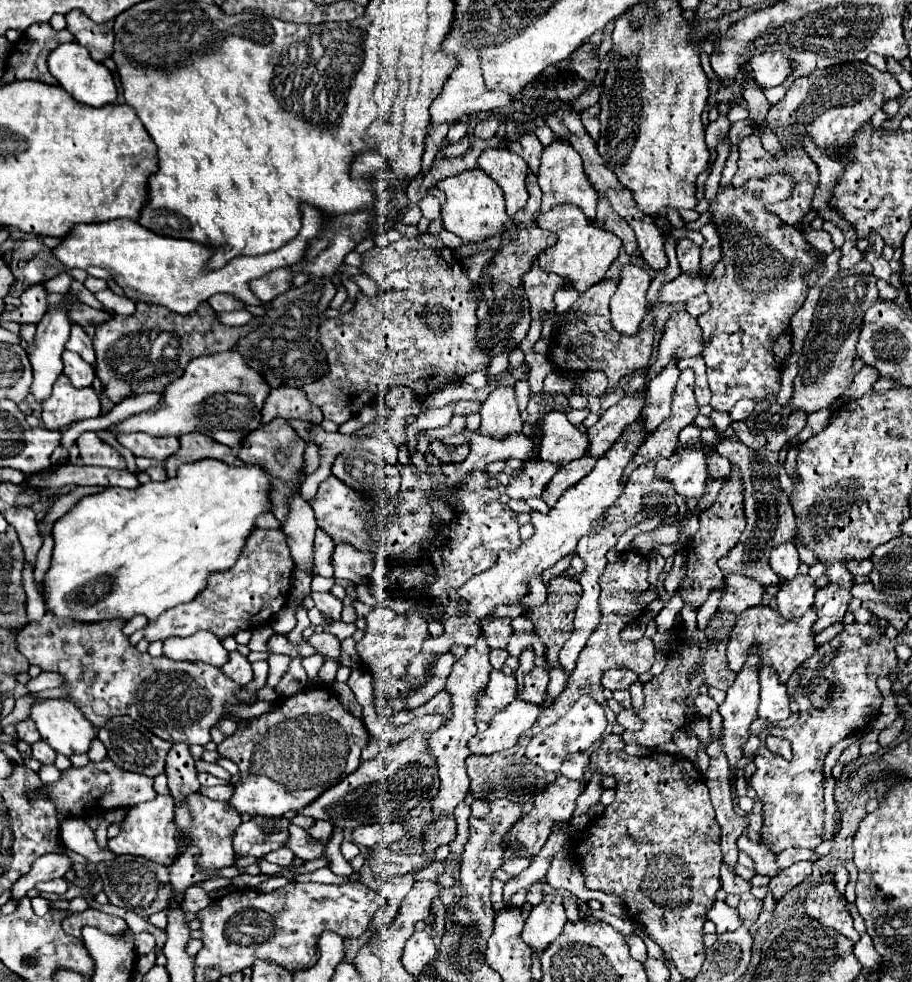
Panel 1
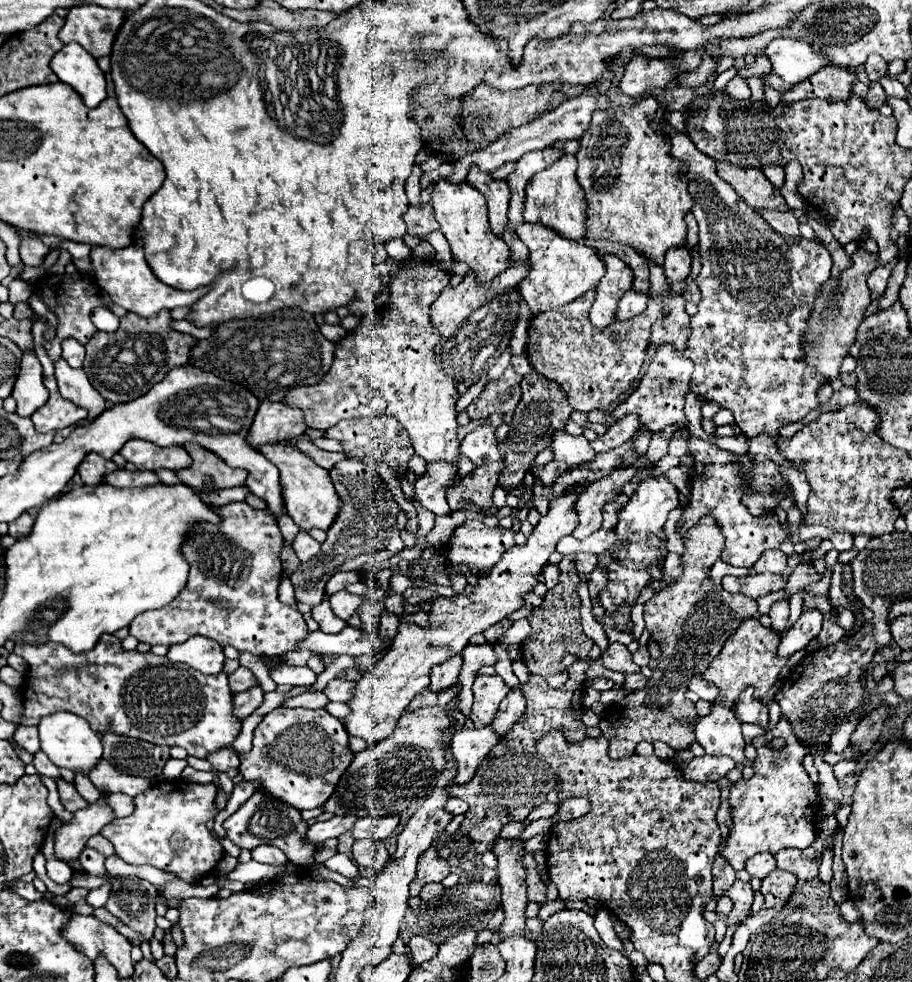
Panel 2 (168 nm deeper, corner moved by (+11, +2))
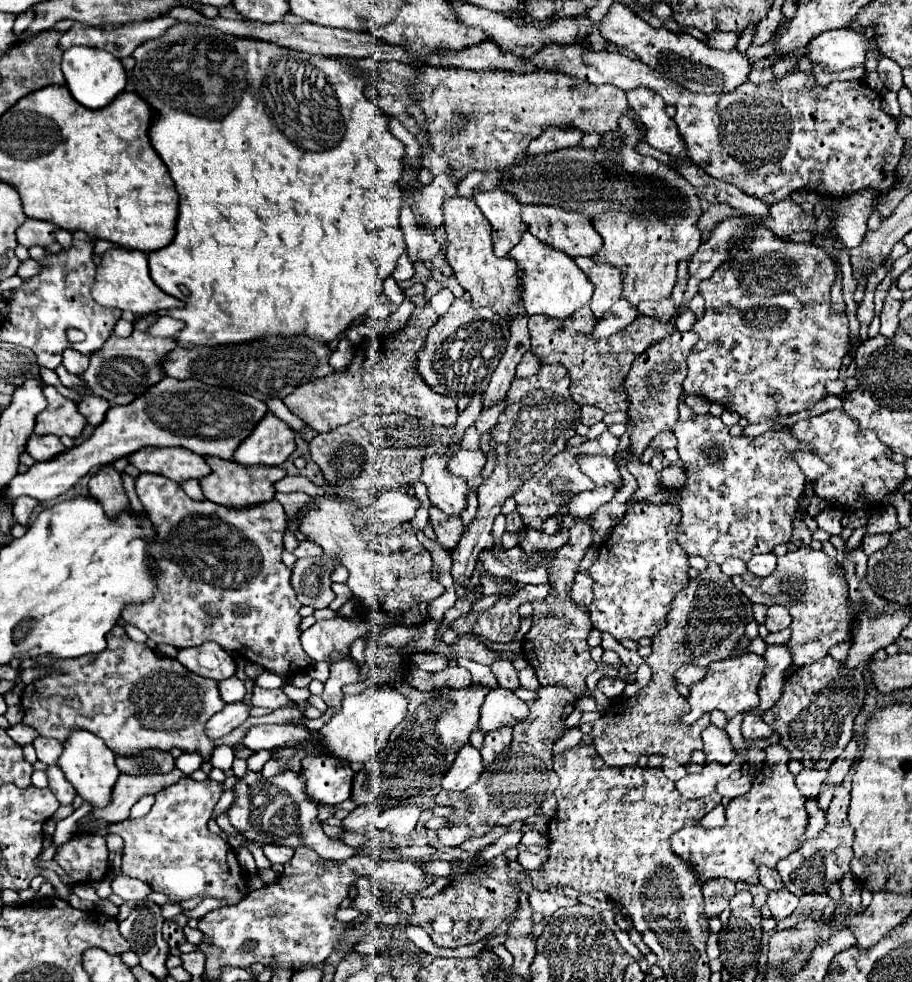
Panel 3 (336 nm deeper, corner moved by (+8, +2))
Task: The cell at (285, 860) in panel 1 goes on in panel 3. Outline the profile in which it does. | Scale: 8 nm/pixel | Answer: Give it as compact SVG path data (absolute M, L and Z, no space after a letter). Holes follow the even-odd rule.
M264 846L262 848L264 850L264 856L270 860L270 862L278 862L278 864L286 864L290 858L292 858L292 854L294 854L294 850L292 848L284 848L284 846Z

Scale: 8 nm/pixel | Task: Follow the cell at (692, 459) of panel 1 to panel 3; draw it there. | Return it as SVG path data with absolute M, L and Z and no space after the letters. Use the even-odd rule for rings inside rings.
M646 500L628 506L624 518L614 526L608 540L600 546L598 562L590 568L594 578L594 600L590 604L590 620L600 632L610 632L616 640L652 638L666 622L666 614L674 596L688 584L688 554L676 544L674 526L680 522L680 510L674 504L652 504Z

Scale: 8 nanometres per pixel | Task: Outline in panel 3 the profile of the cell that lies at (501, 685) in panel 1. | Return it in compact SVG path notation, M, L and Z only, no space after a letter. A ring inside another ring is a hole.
M494 688L480 710L480 728L484 732L492 732L504 724L516 724L524 716L528 716L526 704L508 688Z

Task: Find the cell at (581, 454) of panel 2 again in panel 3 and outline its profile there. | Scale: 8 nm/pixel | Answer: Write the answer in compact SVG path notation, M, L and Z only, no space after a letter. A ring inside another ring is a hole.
M578 454L576 460L578 460L582 472L588 478L592 478L592 482L596 486L602 486L602 484L608 484L608 482L620 482L622 480L614 458L592 456L592 454Z

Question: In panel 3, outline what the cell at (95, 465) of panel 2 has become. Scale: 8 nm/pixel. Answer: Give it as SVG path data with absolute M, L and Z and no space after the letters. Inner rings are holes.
M102 466L96 474L92 474L88 488L90 496L96 496L110 516L116 516L116 512L122 512L128 506L120 472L114 470L114 466Z

